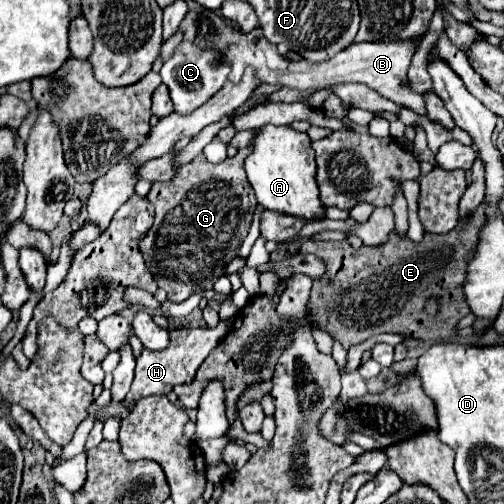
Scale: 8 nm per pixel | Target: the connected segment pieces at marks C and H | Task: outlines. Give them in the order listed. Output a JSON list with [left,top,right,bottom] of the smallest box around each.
[[160,44,230,116],[126,320,230,402]]

